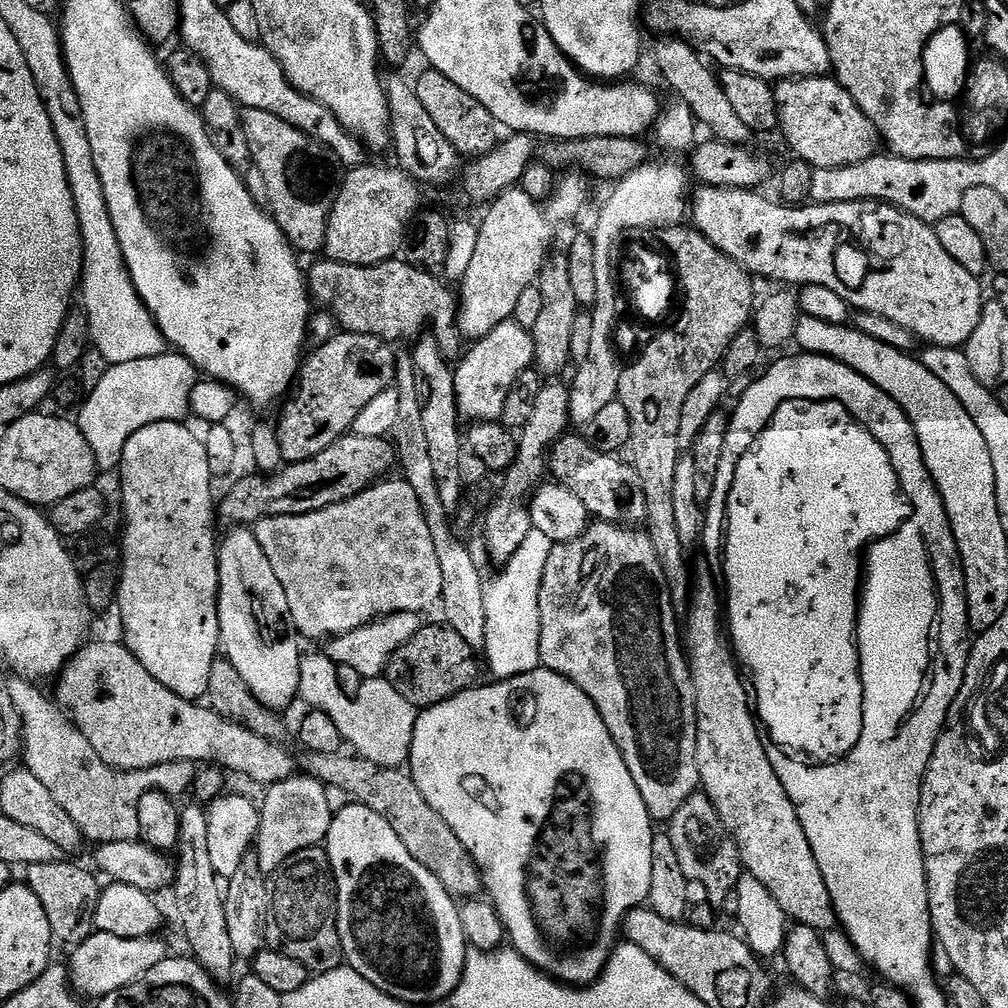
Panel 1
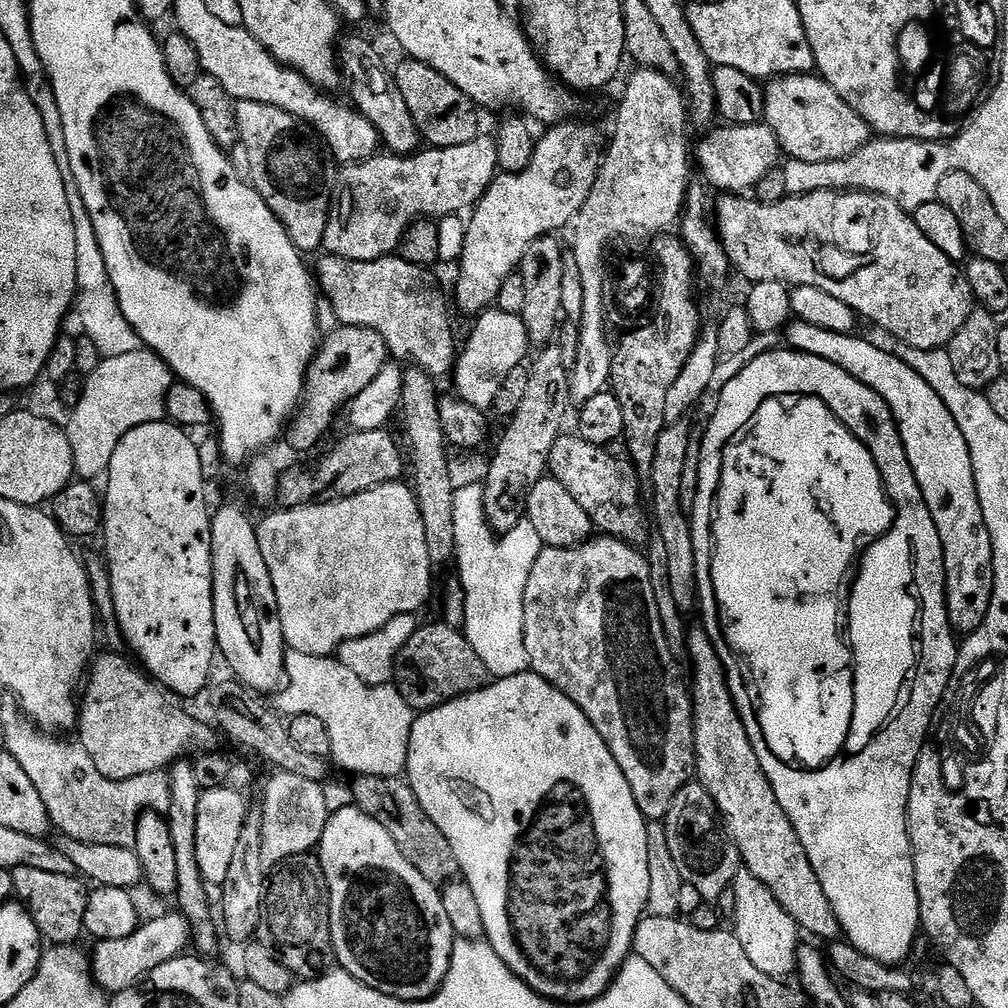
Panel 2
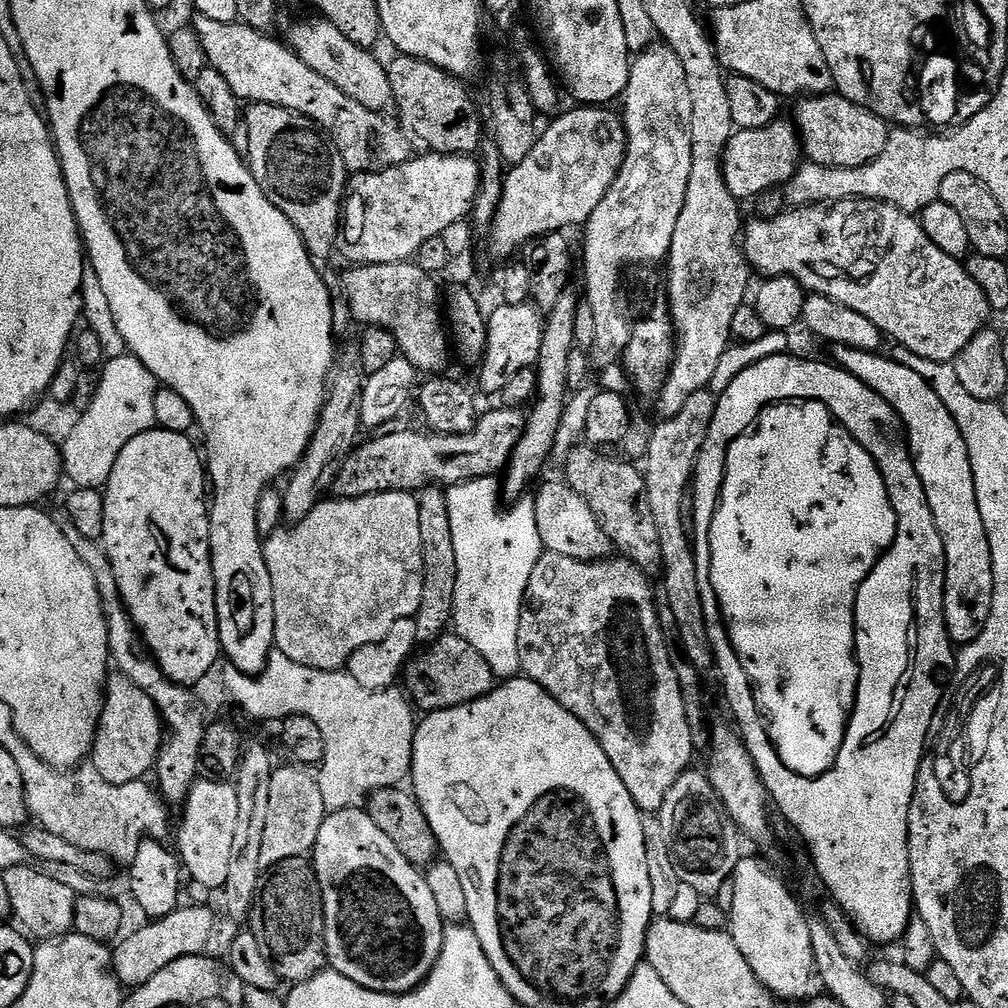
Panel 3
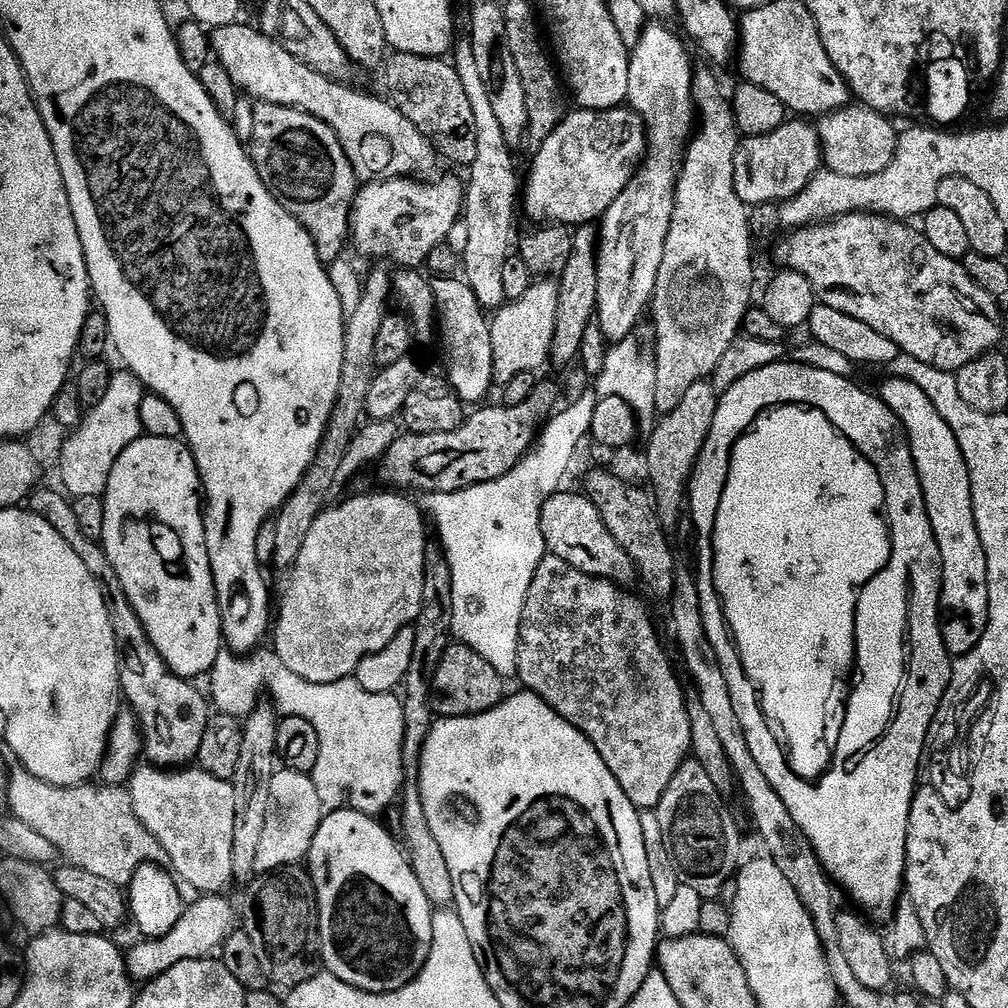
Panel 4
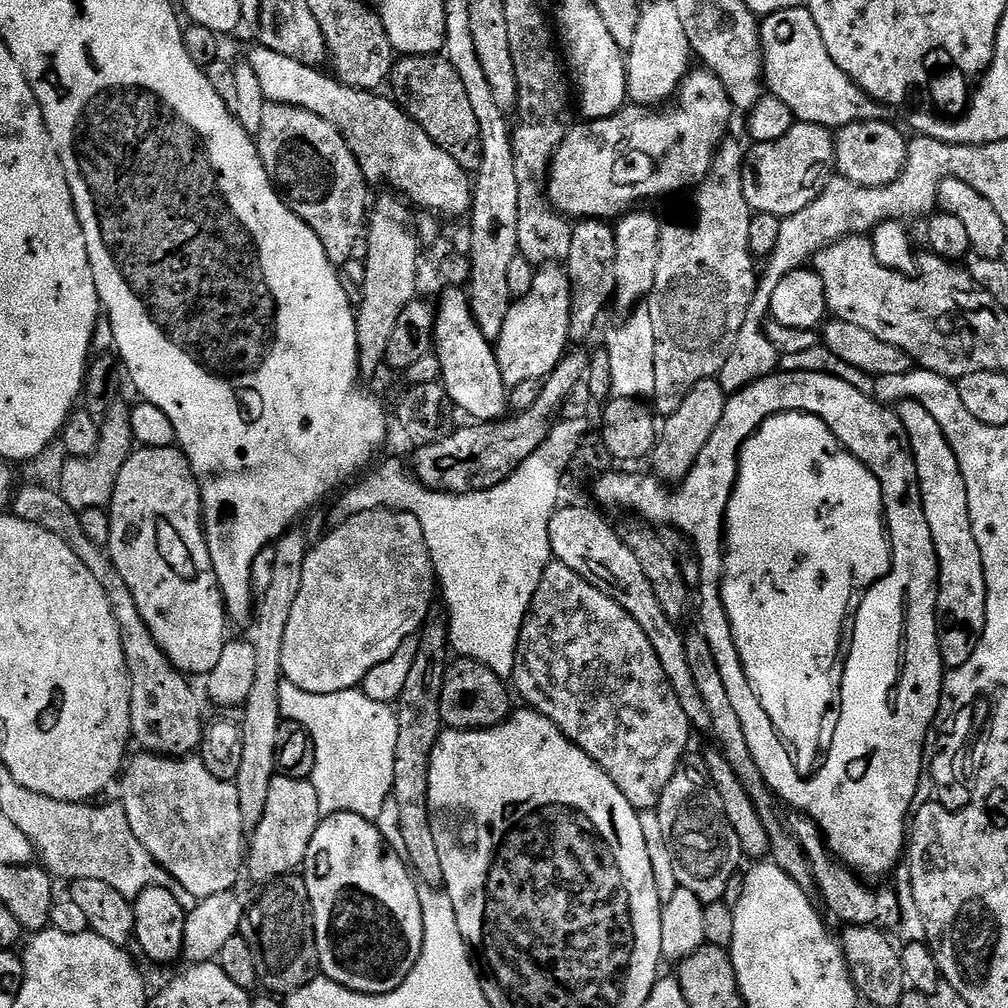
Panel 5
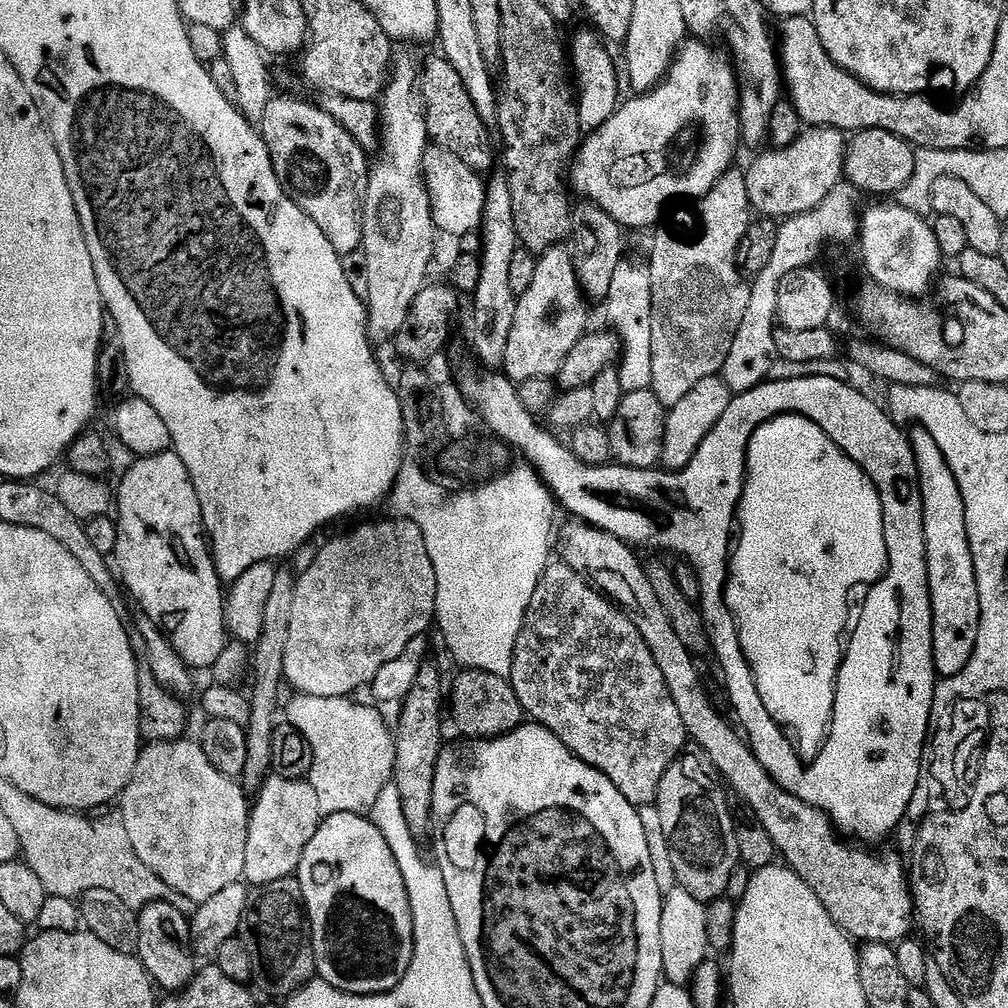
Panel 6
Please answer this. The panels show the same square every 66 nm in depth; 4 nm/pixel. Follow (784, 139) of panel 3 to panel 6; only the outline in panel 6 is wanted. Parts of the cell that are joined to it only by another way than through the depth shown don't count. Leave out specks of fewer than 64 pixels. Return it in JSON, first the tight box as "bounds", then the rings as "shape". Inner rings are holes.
{"bounds":[744,127,846,218],"shape":[[[805,127],[800,136],[790,142],[785,148],[772,148],[768,152],[761,151],[752,165],[747,165],[744,177],[746,178],[746,194],[750,198],[752,208],[761,217],[787,218],[797,216],[803,212],[814,210],[830,190],[834,190],[845,179],[844,158],[846,155],[846,136],[837,128]]]}

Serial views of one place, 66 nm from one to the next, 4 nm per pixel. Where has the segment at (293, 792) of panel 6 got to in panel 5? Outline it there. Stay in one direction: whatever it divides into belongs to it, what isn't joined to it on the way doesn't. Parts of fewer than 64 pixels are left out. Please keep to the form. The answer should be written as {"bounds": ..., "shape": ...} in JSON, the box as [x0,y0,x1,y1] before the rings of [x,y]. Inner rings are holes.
{"bounds":[246,774,322,877],"shape":[[[276,774],[270,782],[270,796],[267,799],[266,812],[261,824],[250,836],[250,847],[246,852],[246,860],[258,875],[274,877],[285,875],[286,870],[296,870],[303,865],[304,855],[310,846],[310,838],[314,838],[314,830],[322,817],[318,806],[318,794],[314,790],[311,779],[295,780],[289,776]]]}

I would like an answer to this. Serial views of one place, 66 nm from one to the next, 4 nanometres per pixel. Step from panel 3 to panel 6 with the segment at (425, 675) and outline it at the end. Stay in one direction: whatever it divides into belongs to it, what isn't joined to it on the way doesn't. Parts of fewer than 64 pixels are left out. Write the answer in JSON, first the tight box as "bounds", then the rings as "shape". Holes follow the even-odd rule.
{"bounds":[450,670,526,740],"shape":[[[464,670],[461,676],[450,684],[450,710],[452,720],[461,732],[461,737],[469,740],[493,740],[495,736],[507,736],[525,723],[526,713],[518,694],[514,694],[511,679],[496,674]]]}

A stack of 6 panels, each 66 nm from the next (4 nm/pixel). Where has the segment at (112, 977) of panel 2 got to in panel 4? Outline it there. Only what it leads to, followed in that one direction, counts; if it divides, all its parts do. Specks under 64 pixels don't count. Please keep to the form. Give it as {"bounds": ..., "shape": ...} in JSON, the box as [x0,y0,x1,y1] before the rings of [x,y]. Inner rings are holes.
{"bounds":[126,894,233,982],"shape":[[[204,894],[187,905],[184,917],[166,934],[157,940],[141,939],[132,949],[127,949],[126,963],[128,975],[136,982],[147,982],[161,976],[170,966],[178,966],[178,962],[202,960],[211,957],[233,931],[232,904],[220,894]],[[214,951],[214,952],[212,952]]]}

